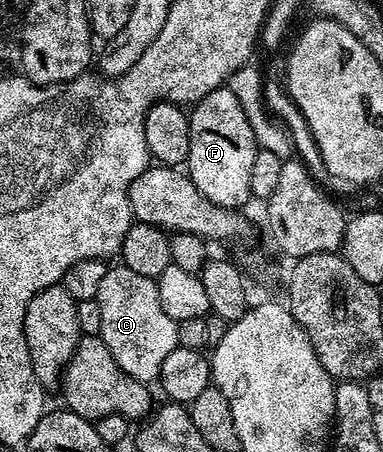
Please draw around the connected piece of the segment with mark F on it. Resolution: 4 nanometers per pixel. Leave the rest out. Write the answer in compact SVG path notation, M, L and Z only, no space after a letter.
M228 87L210 91L191 106L188 119L190 151L186 162L188 178L210 203L233 211L250 201L250 170L258 148L250 119L242 103Z

